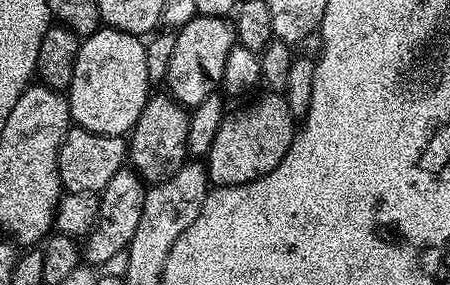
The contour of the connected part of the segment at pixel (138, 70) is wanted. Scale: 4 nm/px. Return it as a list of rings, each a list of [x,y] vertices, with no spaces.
[[[106,25],[80,42],[71,85],[66,92],[74,126],[102,135],[126,136],[130,132],[153,91],[149,65],[145,65],[146,52],[140,36]]]

